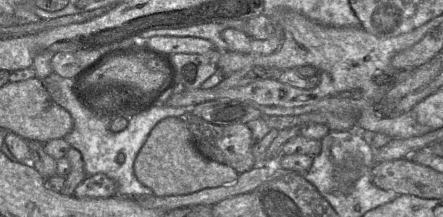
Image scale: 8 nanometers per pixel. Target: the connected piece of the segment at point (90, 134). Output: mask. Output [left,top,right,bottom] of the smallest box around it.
[47,73,191,197]

